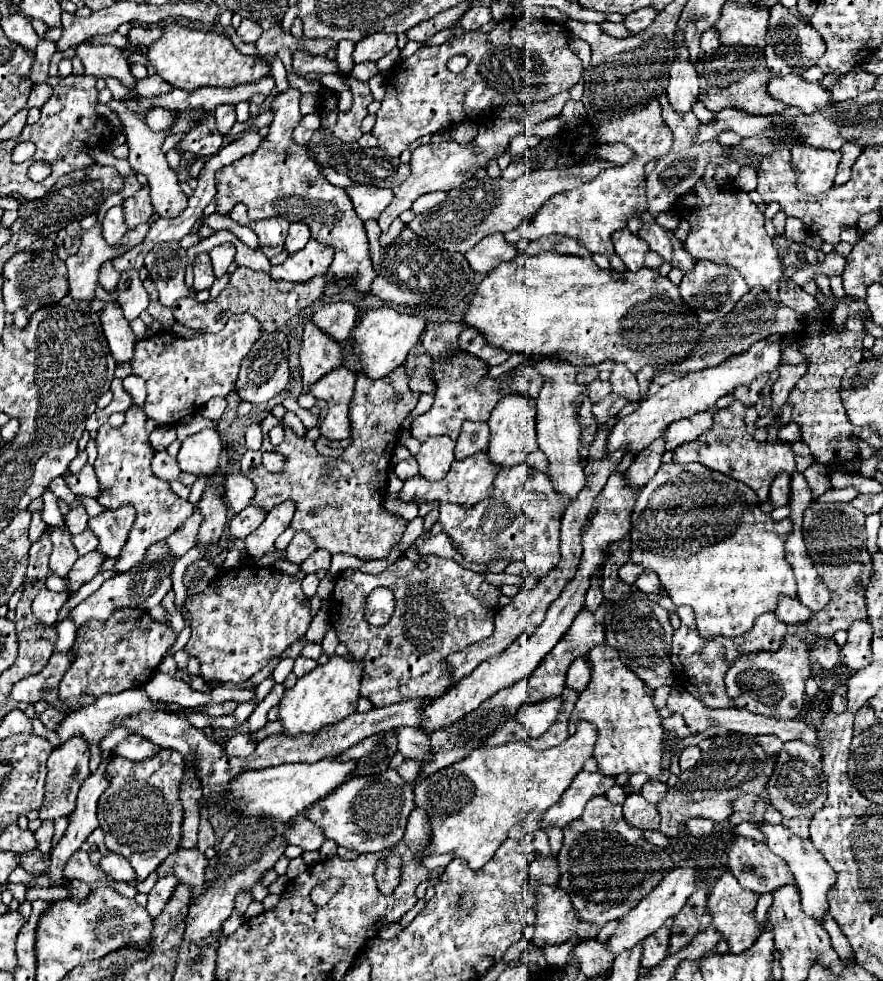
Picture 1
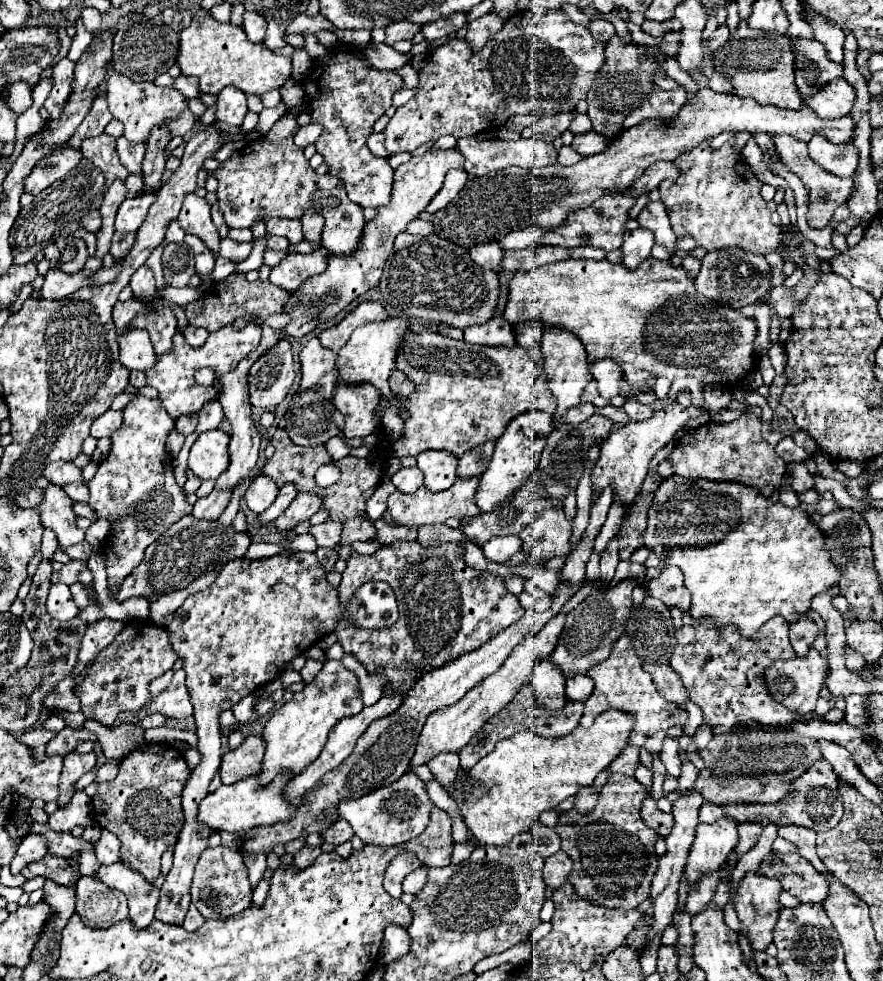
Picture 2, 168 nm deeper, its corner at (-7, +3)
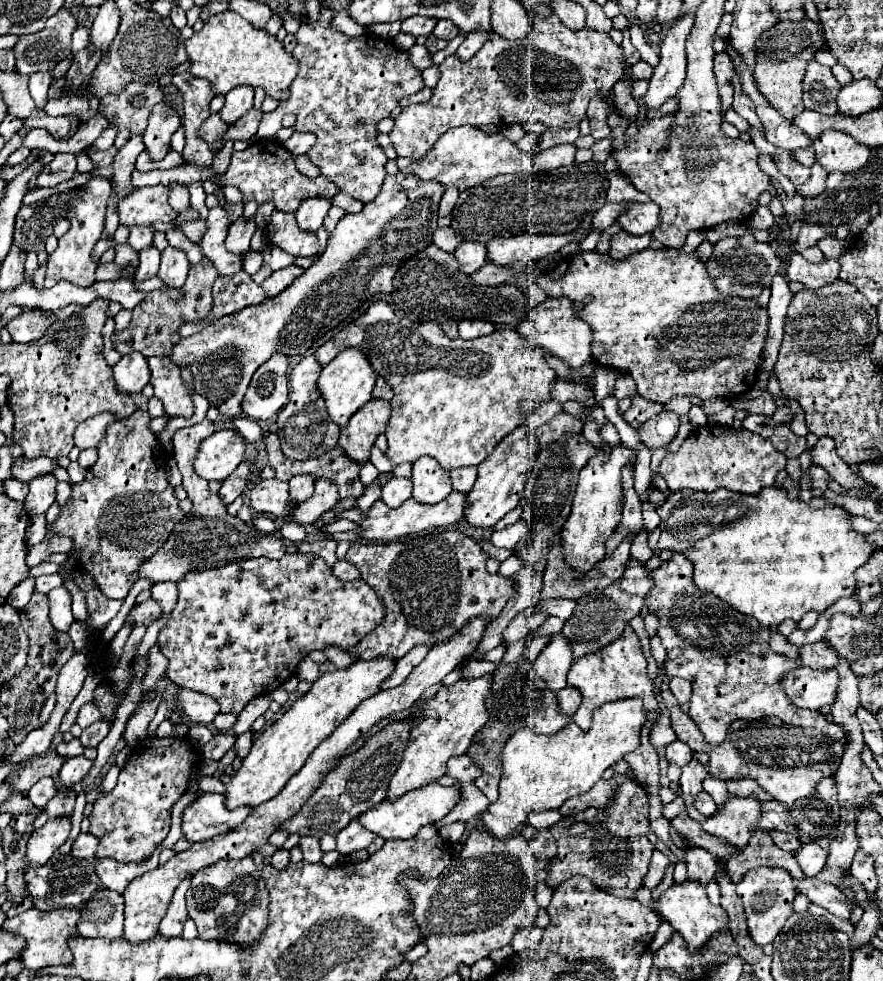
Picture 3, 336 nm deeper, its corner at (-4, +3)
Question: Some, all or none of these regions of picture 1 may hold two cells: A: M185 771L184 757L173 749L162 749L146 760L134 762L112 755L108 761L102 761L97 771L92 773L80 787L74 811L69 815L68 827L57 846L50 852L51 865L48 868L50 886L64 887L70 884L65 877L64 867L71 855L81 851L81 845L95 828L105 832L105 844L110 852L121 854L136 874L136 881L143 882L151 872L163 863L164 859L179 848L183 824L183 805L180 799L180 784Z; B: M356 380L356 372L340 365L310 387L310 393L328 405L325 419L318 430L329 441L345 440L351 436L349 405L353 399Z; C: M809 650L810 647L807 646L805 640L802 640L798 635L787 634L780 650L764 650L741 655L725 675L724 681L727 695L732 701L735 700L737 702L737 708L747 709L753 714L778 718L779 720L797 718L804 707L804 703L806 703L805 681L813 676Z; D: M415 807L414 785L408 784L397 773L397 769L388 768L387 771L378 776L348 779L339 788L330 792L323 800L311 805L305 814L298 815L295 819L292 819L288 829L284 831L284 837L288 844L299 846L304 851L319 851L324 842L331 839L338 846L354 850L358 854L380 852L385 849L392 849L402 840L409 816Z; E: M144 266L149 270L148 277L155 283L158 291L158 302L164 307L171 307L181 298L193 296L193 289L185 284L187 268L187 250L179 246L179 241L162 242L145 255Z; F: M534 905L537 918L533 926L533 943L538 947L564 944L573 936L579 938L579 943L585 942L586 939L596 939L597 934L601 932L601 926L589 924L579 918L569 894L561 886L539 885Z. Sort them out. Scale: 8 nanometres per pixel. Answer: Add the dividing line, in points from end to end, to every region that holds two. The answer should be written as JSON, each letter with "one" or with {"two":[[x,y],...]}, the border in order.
{"A":{"two":[[108,761],[105,768],[109,779],[108,785],[97,800],[98,826]]},"B":"one","C":"one","D":{"two":[[304,815],[322,830],[327,839]]},"E":"one","F":"one"}

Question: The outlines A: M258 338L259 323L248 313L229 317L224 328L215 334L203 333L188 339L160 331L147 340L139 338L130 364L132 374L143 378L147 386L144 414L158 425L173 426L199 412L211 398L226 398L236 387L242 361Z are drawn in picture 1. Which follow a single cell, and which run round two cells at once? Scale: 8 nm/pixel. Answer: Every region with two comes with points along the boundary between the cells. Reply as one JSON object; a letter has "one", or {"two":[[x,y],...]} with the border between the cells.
{"A":"one"}

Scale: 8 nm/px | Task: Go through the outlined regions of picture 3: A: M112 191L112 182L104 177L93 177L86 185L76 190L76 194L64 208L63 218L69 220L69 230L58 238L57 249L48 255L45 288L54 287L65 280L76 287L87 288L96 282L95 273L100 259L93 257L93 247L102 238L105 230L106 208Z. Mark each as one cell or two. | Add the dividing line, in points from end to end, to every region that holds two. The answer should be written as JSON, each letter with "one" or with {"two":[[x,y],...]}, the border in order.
{"A":"one"}

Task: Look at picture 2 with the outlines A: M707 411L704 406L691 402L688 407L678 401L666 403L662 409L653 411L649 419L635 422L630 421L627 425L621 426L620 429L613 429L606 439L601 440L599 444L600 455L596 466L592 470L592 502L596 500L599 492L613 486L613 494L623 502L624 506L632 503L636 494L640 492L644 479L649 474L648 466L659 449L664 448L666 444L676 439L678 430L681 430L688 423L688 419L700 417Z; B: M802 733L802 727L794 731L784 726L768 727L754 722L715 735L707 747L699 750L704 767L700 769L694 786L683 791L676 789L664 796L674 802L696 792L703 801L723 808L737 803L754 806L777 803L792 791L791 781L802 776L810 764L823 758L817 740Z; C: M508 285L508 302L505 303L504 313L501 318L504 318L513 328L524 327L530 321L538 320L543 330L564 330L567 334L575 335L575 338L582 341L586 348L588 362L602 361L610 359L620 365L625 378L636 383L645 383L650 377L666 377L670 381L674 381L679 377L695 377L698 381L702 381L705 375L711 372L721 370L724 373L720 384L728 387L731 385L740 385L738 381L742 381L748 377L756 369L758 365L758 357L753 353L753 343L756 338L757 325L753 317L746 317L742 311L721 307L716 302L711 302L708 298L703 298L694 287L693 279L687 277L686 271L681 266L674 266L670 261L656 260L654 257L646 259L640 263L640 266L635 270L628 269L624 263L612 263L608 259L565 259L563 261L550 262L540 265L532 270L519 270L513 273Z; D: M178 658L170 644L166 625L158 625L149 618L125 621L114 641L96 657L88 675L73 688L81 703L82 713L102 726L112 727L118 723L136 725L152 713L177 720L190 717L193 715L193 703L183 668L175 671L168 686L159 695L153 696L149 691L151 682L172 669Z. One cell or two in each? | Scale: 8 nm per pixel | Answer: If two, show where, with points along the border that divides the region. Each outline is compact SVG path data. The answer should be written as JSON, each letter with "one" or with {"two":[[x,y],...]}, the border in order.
{"A":"one","B":"one","C":"one","D":{"two":[[152,695],[143,705],[135,710],[121,710],[111,725]]}}

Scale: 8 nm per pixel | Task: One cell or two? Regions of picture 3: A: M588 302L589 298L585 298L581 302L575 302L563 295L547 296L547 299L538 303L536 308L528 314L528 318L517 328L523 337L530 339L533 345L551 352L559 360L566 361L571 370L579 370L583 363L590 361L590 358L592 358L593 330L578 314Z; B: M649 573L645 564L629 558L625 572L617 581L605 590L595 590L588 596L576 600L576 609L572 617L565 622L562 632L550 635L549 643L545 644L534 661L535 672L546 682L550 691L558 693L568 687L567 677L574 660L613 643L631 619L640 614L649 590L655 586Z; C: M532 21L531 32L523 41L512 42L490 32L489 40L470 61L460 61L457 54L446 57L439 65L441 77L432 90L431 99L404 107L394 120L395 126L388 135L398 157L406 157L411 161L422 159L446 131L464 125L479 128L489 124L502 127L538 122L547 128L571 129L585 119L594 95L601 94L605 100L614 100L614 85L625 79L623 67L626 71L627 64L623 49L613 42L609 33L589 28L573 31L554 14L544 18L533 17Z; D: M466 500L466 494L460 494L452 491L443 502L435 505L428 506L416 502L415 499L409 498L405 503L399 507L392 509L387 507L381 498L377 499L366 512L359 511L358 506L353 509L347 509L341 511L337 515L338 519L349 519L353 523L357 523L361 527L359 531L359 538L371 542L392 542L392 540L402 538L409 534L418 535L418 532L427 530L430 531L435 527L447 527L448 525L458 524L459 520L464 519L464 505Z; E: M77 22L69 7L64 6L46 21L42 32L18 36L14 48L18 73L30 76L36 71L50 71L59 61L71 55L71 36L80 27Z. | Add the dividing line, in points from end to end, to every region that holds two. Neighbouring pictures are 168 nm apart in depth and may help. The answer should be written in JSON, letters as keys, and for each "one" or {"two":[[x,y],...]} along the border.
{"A":"one","B":{"two":[[562,632],[570,643],[574,659]]},"C":"one","D":"one","E":"one"}

